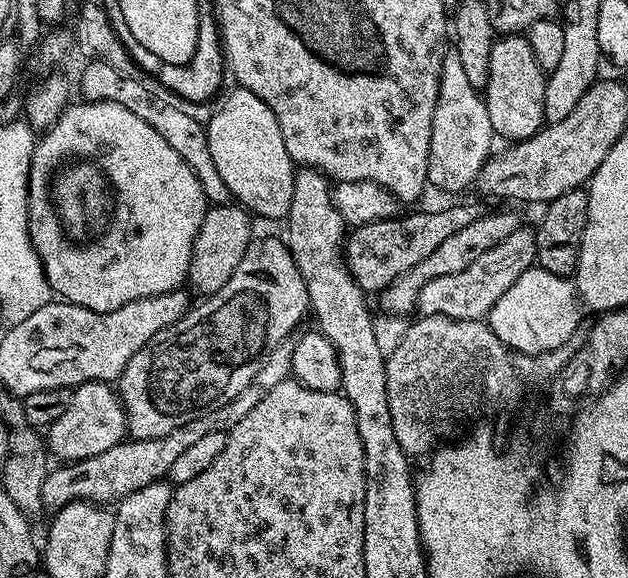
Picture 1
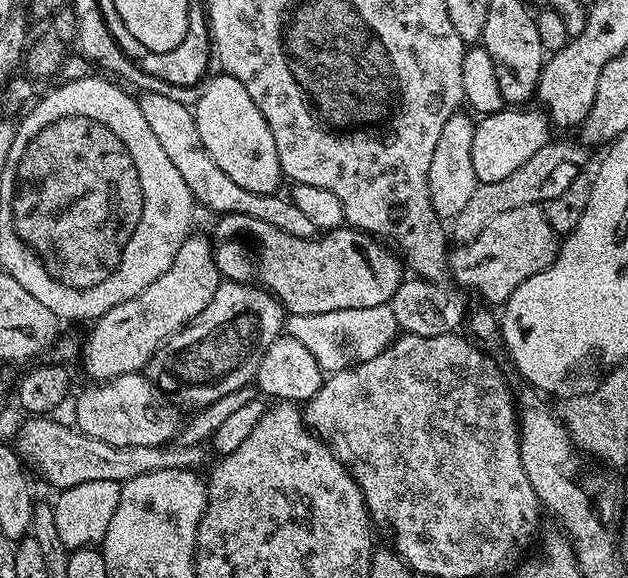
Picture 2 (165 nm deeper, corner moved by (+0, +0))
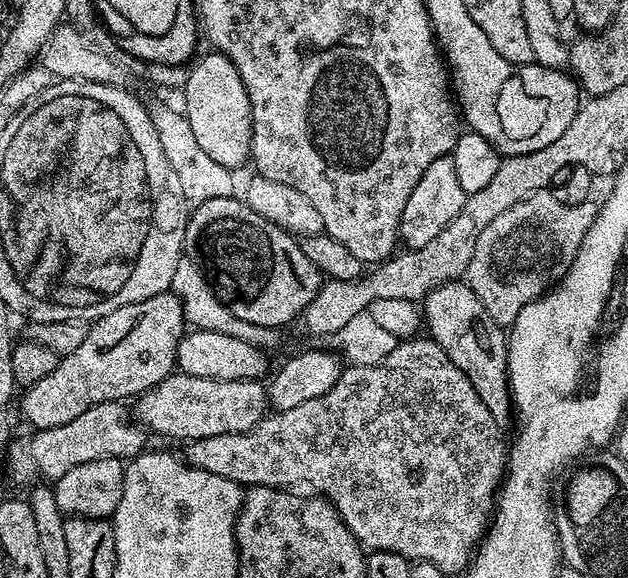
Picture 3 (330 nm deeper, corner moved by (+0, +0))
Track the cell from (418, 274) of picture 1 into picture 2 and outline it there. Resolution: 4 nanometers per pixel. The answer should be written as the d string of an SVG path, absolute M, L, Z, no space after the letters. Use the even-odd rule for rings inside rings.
M539 203L518 206L514 210L506 210L506 214L498 214L498 218L494 218L494 222L490 222L490 226L486 226L486 230L482 230L482 234L474 238L474 242L451 249L448 257L450 276L451 279L457 280L455 283L461 289L476 288L482 299L489 300L484 301L489 305L503 306L510 298L510 294L514 294L514 290L518 290L518 286L526 282L526 278L534 278L534 274L546 270L546 266L554 262L554 258L560 253L561 243L561 237L550 226L550 222L546 222L546 214Z

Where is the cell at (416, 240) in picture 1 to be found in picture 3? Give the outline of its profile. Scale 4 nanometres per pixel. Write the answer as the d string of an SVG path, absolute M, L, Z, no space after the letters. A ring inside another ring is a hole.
M230 195L210 198L191 209L184 235L184 251L212 283L216 297L234 315L242 318L242 322L250 322L254 326L283 329L283 324L290 323L295 316L297 319L303 313L322 285L322 273L314 266L314 262L310 262L310 258L306 258L293 233L262 218L262 214L255 212L249 204Z

